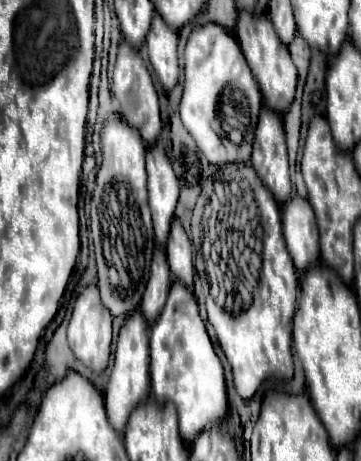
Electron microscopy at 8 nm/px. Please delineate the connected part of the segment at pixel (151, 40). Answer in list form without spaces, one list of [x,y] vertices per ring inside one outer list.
[[[153,16],[153,26],[147,34],[147,50],[151,66],[163,84],[165,90],[171,90],[177,84],[179,78],[179,66],[177,66],[177,32],[169,30],[165,22],[161,22],[161,16]]]

